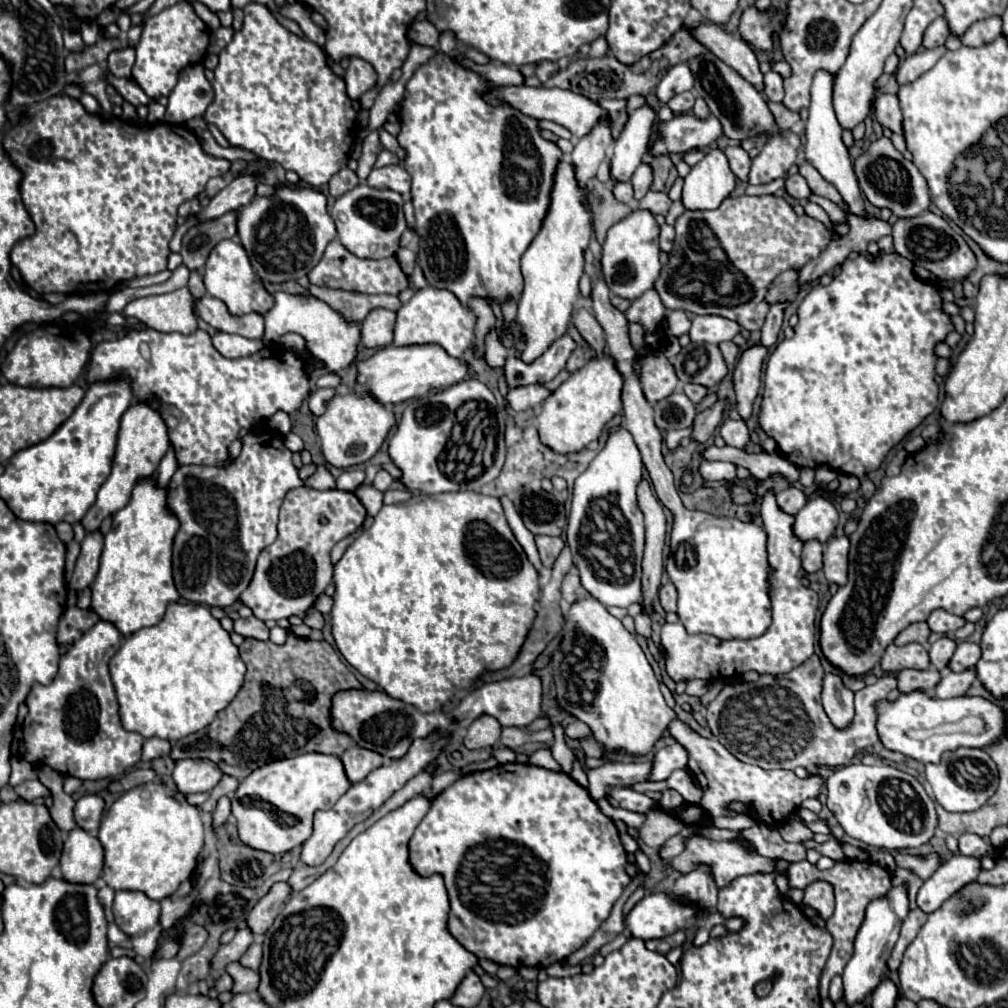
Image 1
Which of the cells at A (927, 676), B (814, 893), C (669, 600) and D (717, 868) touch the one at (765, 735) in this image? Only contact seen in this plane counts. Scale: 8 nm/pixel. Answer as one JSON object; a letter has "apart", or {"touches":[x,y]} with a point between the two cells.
{"A":{"touches":[896,679]},"B":"apart","C":"apart","D":"apart"}

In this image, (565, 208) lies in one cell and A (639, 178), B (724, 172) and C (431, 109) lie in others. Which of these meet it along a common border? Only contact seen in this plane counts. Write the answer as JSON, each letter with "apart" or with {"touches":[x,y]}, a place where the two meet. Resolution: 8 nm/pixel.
{"A":"apart","B":"apart","C":{"touches":[538,231]}}

